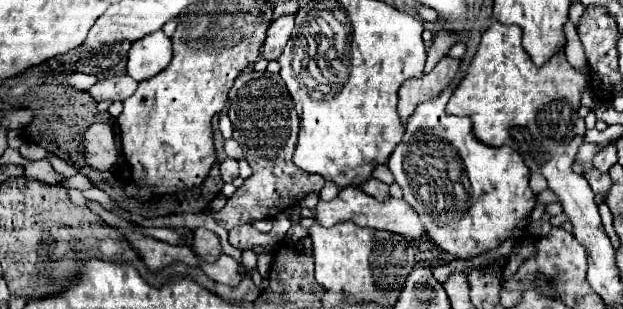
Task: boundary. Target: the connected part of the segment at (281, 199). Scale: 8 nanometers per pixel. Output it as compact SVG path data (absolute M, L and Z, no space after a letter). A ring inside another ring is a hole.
M236 79L234 83L234 99L230 99L230 109L228 117L234 127L234 139L242 145L246 153L246 161L252 167L252 177L244 181L244 187L234 193L234 197L228 199L226 207L218 213L214 213L214 219L218 225L222 225L226 231L244 225L244 223L254 223L258 219L272 219L274 215L286 211L292 207L296 201L302 201L308 193L318 193L324 187L324 179L320 175L310 175L298 169L292 163L292 153L296 147L298 139L298 115L294 109L294 103L290 95L286 95L286 85L282 79Z

